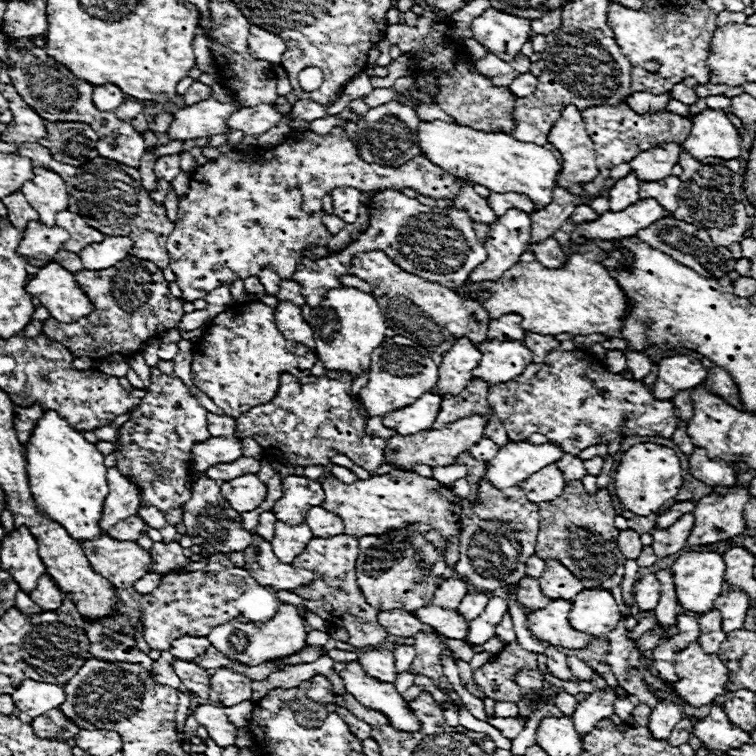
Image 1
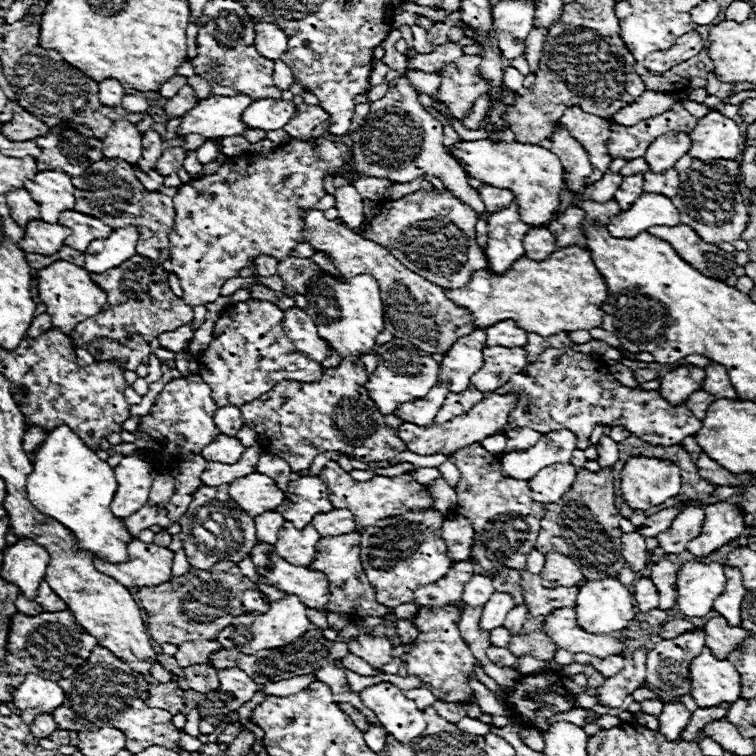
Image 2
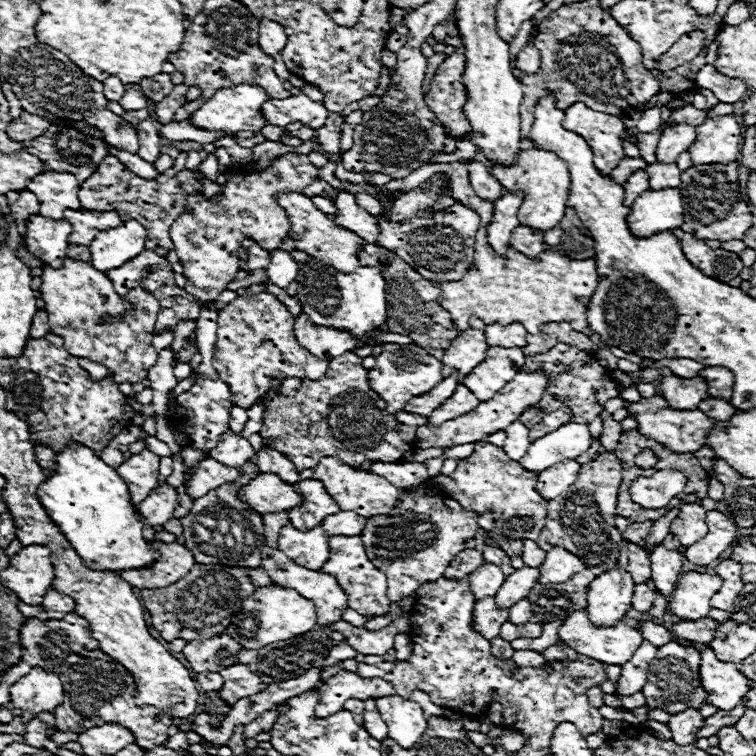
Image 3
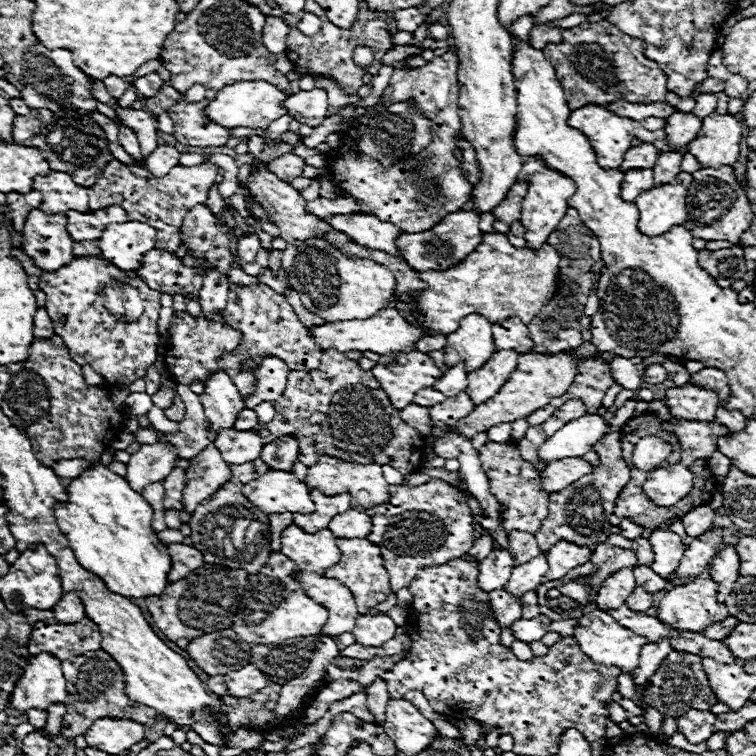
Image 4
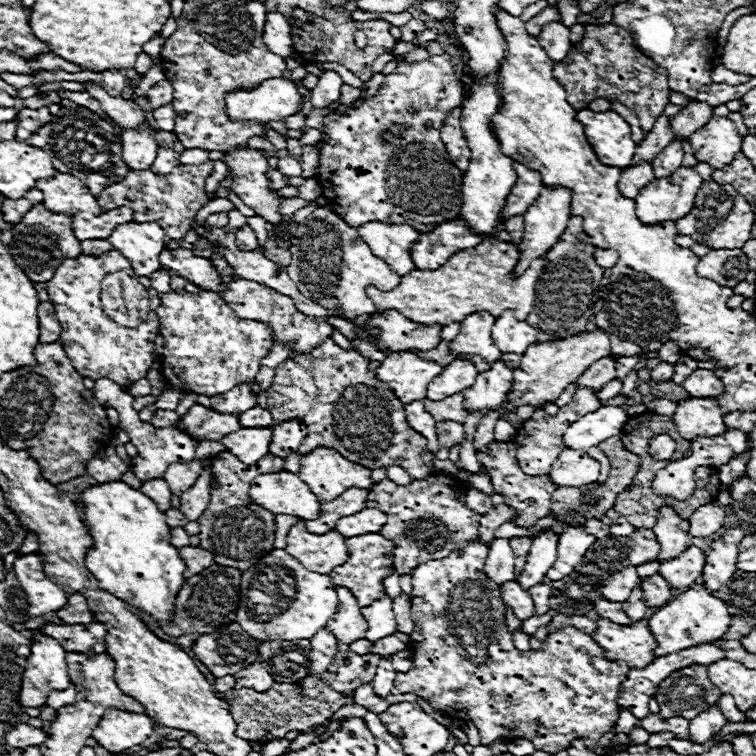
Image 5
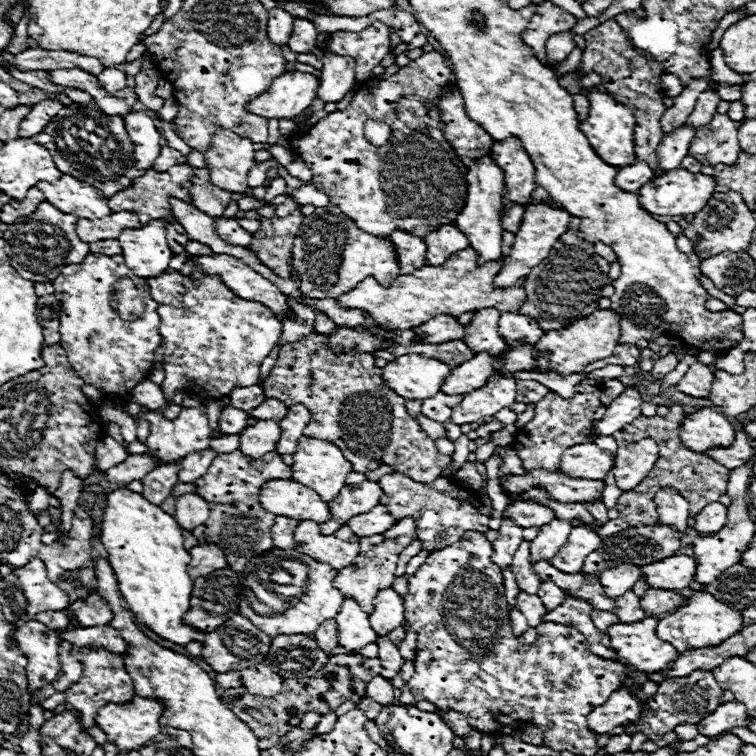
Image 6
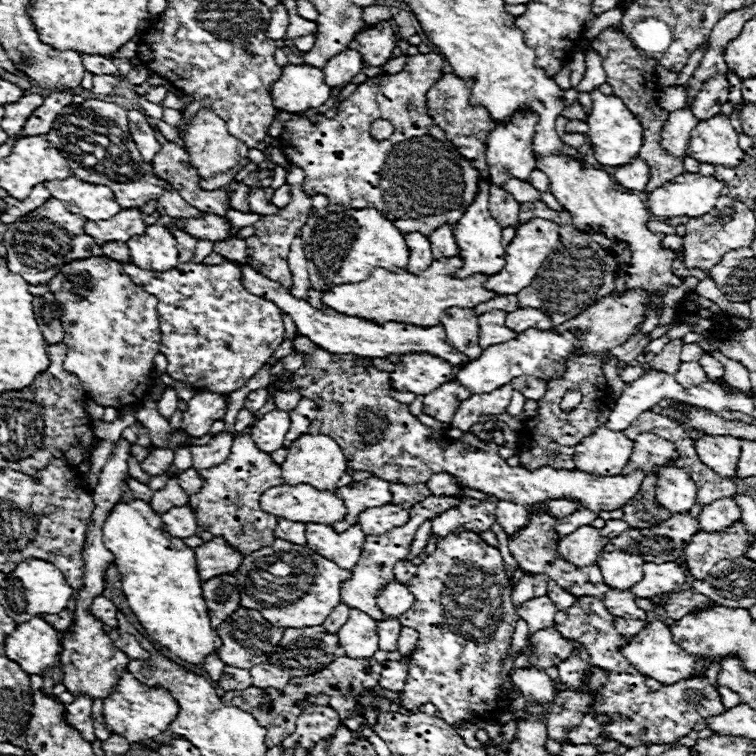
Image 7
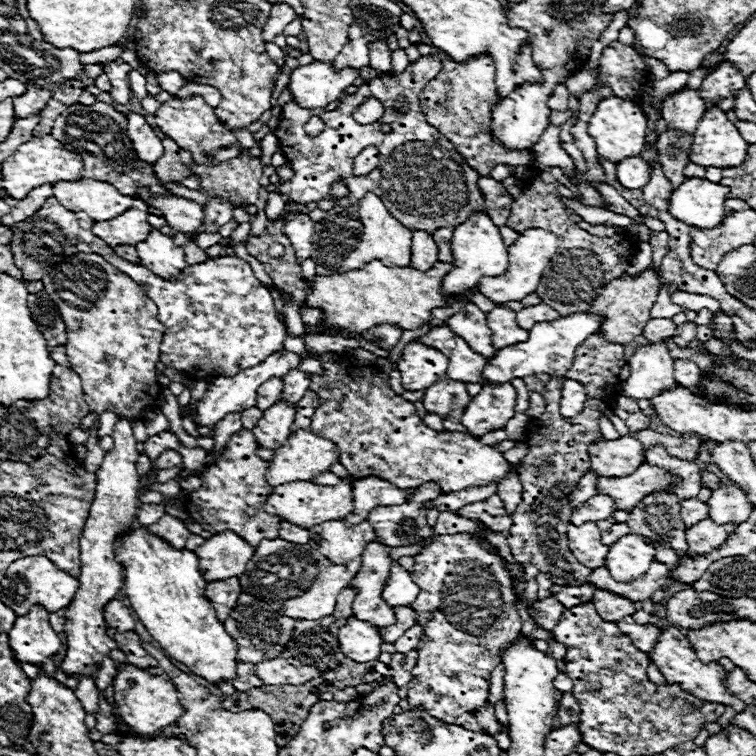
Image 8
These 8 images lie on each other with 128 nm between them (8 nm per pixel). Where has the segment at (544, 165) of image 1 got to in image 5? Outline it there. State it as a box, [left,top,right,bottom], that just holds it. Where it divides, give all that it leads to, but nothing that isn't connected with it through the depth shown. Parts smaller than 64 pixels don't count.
[514,188,572,276]

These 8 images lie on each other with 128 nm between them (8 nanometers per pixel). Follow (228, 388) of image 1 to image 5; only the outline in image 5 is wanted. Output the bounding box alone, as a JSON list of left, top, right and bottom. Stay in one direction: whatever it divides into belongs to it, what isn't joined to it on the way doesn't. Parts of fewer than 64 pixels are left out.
[224,278,332,354]

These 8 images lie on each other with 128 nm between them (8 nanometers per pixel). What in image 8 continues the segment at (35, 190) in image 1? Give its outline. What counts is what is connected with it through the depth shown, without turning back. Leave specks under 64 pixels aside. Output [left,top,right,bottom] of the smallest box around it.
[52,178,134,222]

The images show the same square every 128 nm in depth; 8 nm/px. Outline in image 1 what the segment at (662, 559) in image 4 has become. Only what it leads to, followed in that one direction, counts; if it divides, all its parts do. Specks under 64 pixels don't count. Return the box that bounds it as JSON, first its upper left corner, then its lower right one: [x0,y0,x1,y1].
[654,570,682,628]

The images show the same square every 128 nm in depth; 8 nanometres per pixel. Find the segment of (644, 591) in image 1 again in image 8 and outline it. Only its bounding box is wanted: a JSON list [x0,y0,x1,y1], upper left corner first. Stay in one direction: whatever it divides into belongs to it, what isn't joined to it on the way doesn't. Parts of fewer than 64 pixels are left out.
[592,588,636,622]

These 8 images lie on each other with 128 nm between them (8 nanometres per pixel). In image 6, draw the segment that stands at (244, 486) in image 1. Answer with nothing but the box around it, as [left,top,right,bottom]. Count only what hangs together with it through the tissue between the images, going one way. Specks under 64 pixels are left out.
[258,480,330,522]

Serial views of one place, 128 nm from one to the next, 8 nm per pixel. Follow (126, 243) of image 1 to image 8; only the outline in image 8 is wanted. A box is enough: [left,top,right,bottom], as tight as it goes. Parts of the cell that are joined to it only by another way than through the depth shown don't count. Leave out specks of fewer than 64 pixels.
[136,228,188,278]

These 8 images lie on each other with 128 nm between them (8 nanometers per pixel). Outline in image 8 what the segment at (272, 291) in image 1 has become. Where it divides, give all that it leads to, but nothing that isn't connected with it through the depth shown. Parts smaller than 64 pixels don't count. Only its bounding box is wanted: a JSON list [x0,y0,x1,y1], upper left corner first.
[138,188,202,232]

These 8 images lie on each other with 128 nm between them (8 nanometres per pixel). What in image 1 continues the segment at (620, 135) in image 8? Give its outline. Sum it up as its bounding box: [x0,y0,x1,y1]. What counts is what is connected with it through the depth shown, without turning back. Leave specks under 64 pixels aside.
[548,106,598,188]

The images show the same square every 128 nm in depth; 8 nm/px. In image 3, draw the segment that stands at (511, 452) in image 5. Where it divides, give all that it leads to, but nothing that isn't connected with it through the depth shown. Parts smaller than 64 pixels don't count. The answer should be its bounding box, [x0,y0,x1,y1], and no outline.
[436,442,546,558]

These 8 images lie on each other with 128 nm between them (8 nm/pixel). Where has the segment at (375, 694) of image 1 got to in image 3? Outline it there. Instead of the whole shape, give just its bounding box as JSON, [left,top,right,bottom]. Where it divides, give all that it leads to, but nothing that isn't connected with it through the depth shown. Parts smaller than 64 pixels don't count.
[376,696,428,748]

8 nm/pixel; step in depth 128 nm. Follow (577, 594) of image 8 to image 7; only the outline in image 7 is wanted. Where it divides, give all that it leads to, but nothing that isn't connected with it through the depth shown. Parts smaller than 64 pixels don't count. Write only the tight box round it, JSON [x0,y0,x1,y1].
[546,582,576,610]

